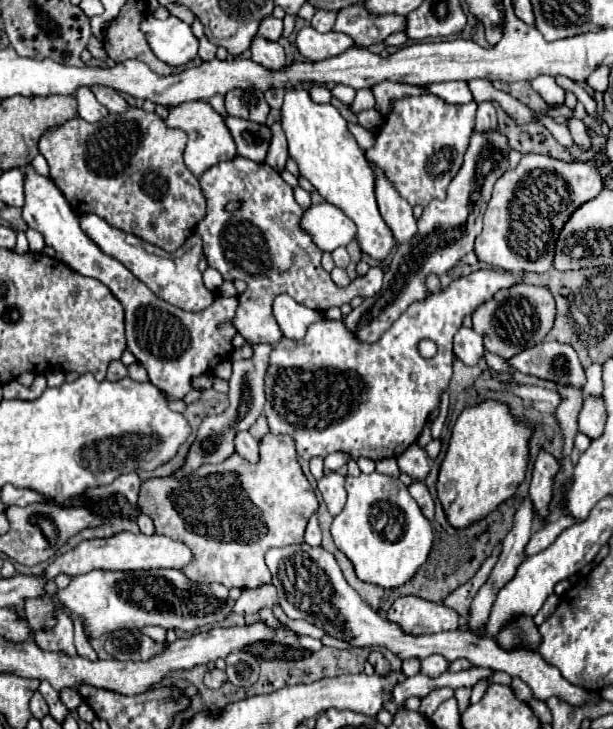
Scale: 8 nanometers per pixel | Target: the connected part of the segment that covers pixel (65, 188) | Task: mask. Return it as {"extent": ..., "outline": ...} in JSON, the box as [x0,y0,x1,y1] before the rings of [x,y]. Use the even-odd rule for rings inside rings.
{"extent":[39,108,205,252],"outline":[[[129,108],[125,114],[109,114],[95,124],[77,116],[63,126],[47,130],[39,140],[39,154],[47,160],[51,180],[63,192],[77,216],[93,212],[123,232],[135,234],[165,252],[175,252],[205,218],[205,198],[199,180],[183,164],[185,144],[187,136],[183,130],[167,128],[155,112]]]}

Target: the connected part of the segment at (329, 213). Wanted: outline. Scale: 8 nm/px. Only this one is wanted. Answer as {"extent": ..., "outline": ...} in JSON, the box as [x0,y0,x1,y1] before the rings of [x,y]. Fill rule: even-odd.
{"extent":[299,202,355,252],"outline":[[[329,202],[311,204],[303,216],[299,228],[311,236],[311,240],[327,252],[339,246],[347,246],[355,238],[355,224],[337,206]]]}

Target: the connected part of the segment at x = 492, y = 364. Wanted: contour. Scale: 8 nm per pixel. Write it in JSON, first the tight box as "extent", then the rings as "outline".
{"extent":[484,350,515,374],"outline":[[[485,350],[484,359],[487,362],[488,367],[494,369],[495,371],[509,372],[510,374],[515,372],[515,370],[513,370],[513,368],[507,364],[506,359],[503,359],[487,350]]]}

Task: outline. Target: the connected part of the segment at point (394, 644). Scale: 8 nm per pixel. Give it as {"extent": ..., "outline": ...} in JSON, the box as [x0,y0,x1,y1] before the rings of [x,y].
{"extent":[267,544,597,706],"outline":[[[295,544],[285,548],[273,548],[267,552],[267,566],[273,574],[273,586],[279,592],[279,604],[285,610],[285,614],[293,620],[307,620],[309,624],[315,624],[325,630],[327,636],[345,640],[353,648],[387,648],[397,658],[427,658],[431,654],[441,654],[445,660],[453,662],[457,658],[467,658],[473,666],[485,666],[493,670],[507,672],[509,676],[519,676],[523,682],[527,682],[535,694],[537,700],[547,700],[549,696],[563,698],[565,702],[573,706],[581,706],[597,694],[591,694],[583,688],[577,688],[569,684],[557,668],[547,664],[537,652],[531,650],[511,650],[505,652],[493,638],[479,638],[471,634],[469,630],[455,630],[455,632],[439,632],[429,636],[413,636],[401,630],[399,624],[389,622],[381,614],[373,612],[367,602],[361,600],[361,596],[347,584],[343,578],[335,558],[331,552],[319,548],[311,548],[307,544]]]}

